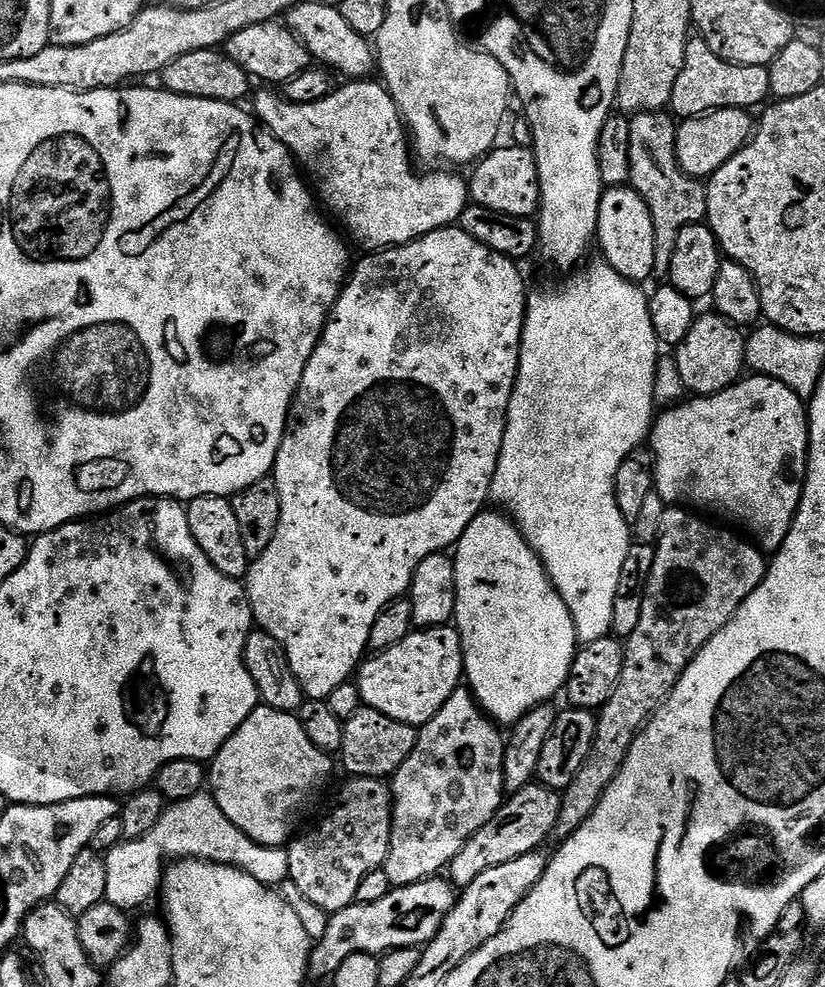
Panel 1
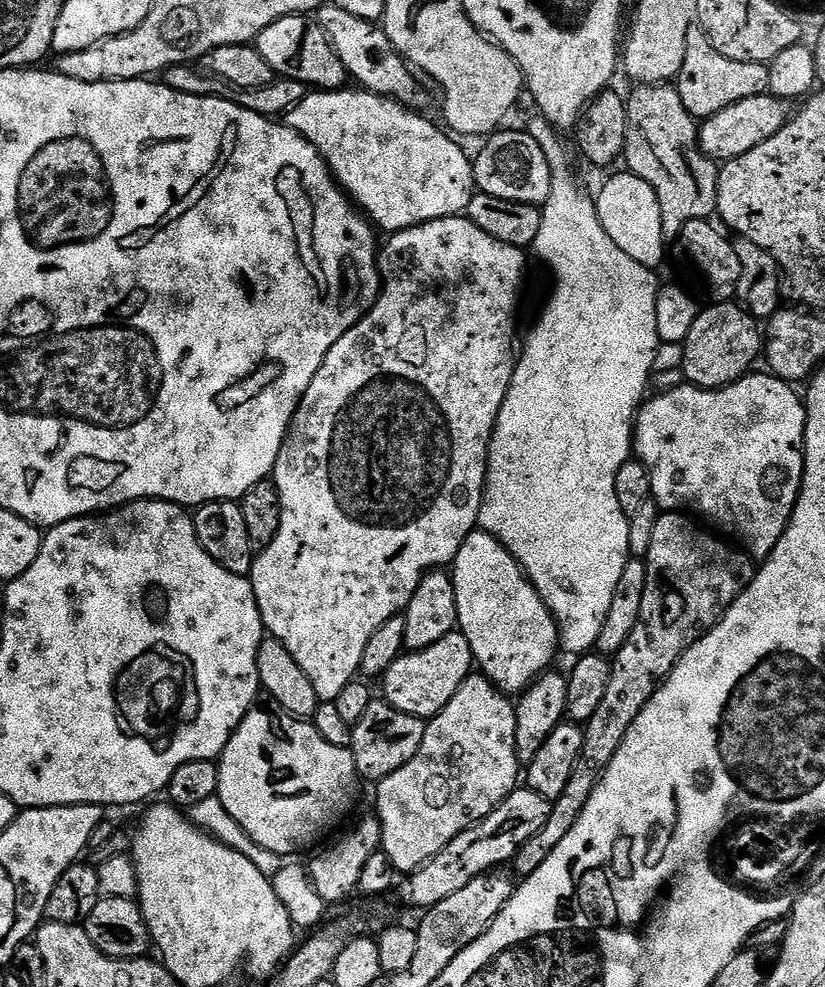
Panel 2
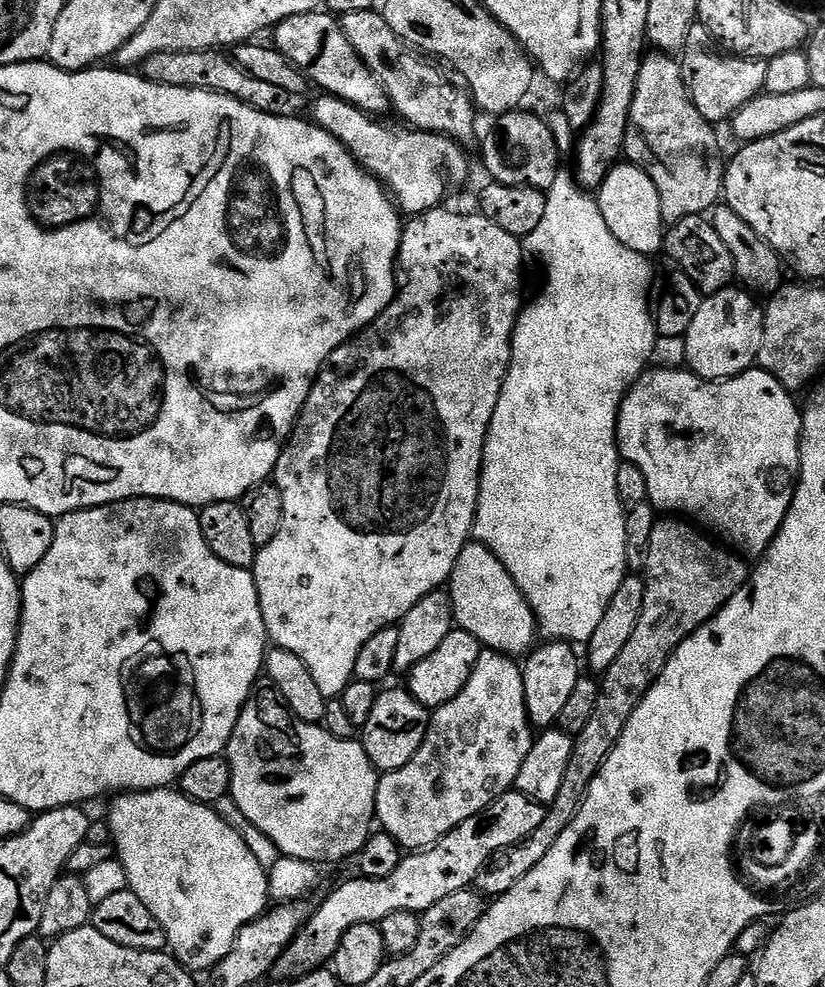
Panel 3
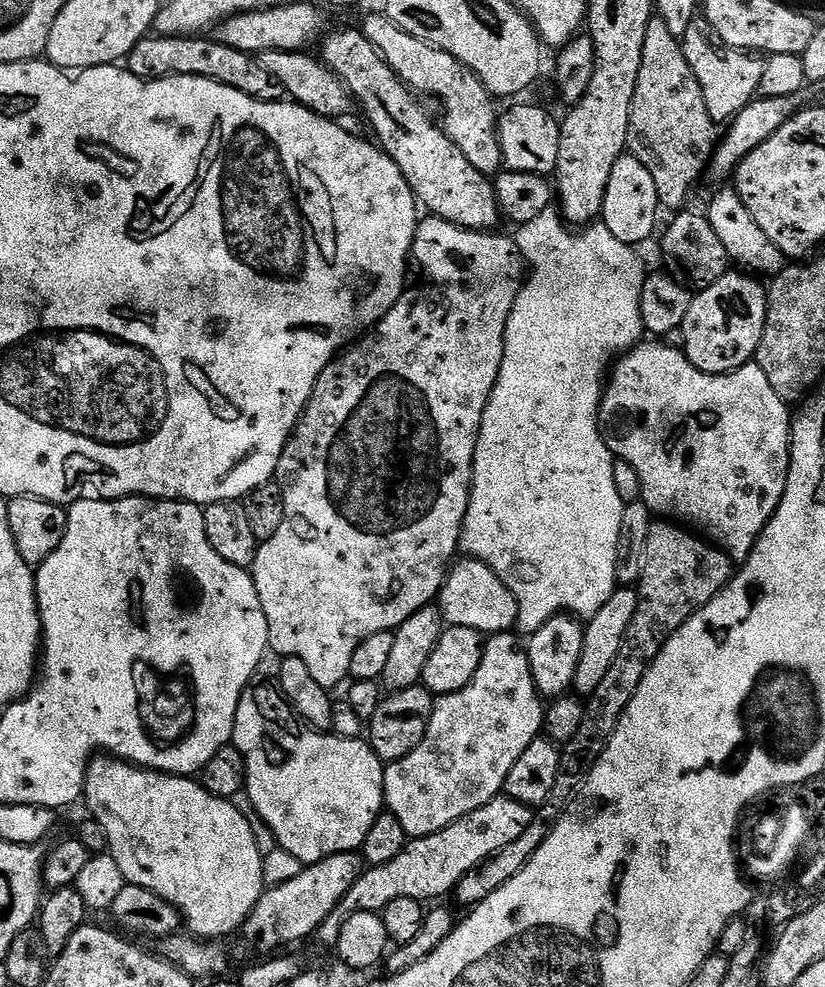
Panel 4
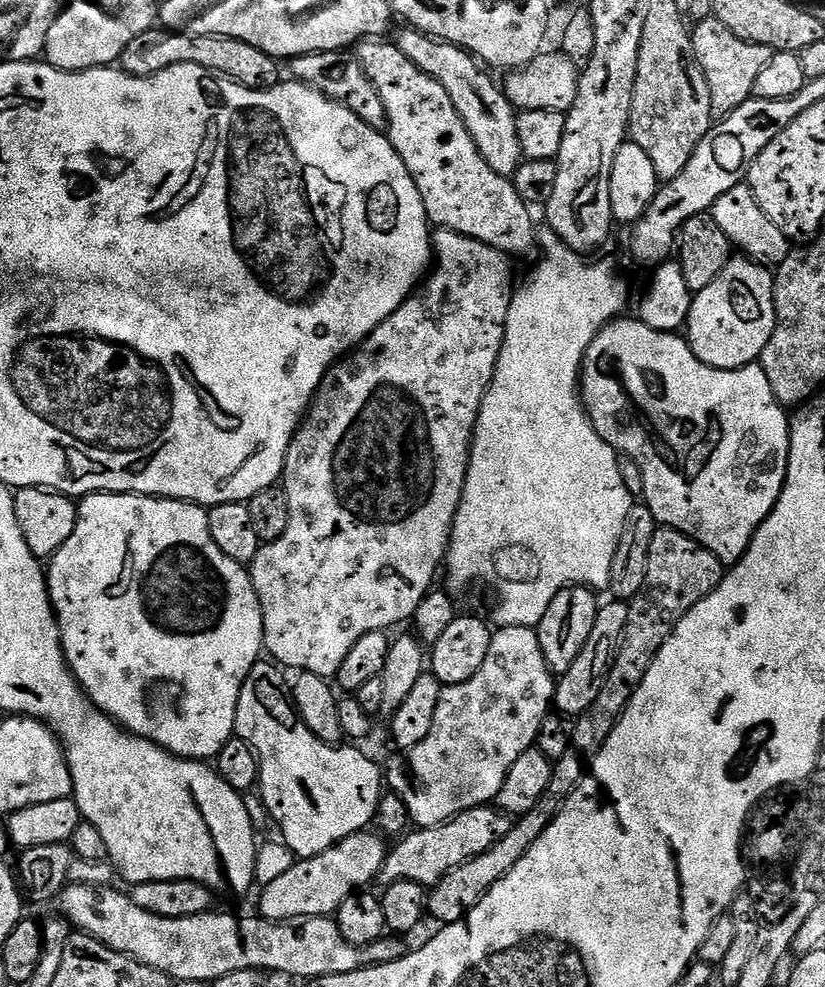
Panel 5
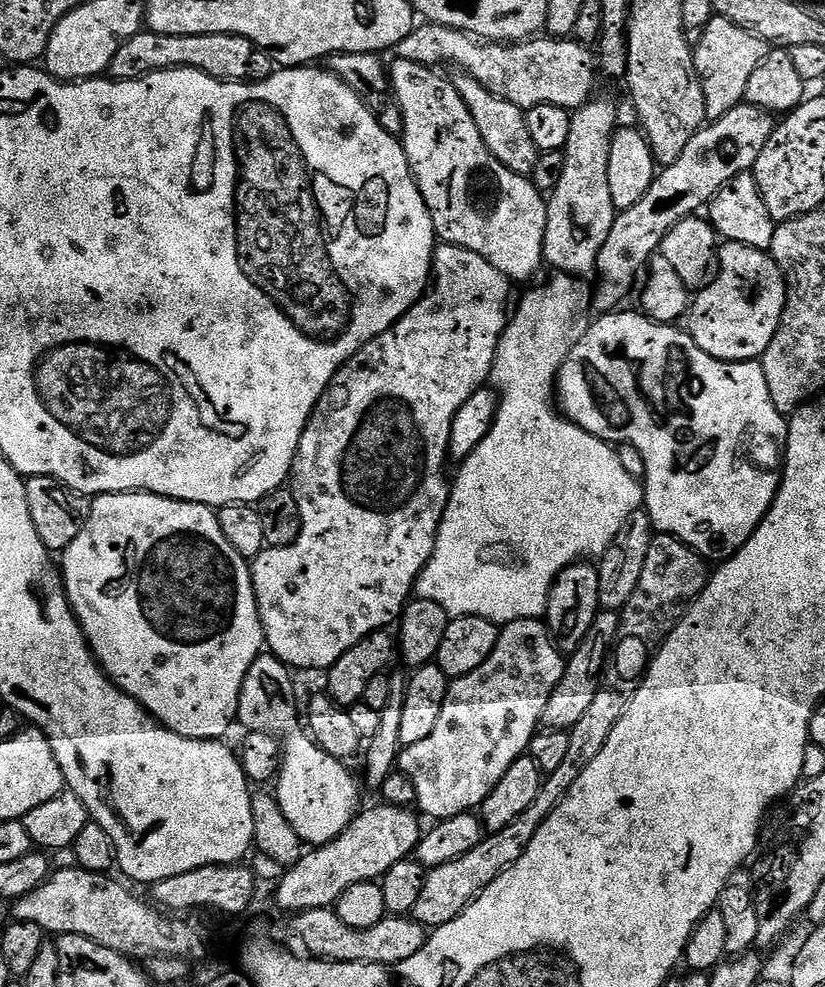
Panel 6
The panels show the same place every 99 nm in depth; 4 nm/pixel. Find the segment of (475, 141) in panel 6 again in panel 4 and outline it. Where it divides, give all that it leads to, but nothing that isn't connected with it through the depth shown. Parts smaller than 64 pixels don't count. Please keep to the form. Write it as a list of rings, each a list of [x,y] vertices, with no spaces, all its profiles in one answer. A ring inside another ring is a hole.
[[[359,27],[340,28],[326,36],[318,51],[319,59],[348,87],[352,99],[364,110],[376,131],[379,147],[402,170],[417,201],[423,207],[425,204],[431,215],[441,216],[460,228],[495,229],[502,213],[493,181],[466,162],[466,154],[450,142],[437,117],[435,120],[423,104],[425,101],[405,86]]]

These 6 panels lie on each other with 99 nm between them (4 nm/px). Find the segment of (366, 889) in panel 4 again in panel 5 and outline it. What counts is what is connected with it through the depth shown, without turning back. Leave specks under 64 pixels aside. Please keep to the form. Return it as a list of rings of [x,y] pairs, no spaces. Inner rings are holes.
[[[492,806],[468,808],[452,819],[445,820],[443,824],[417,827],[415,829],[417,832],[409,831],[403,837],[405,840],[393,852],[391,849],[385,855],[382,869],[383,883],[390,885],[399,880],[410,880],[425,886],[439,885],[440,881],[455,868],[492,849],[512,831],[513,827],[513,821]]]

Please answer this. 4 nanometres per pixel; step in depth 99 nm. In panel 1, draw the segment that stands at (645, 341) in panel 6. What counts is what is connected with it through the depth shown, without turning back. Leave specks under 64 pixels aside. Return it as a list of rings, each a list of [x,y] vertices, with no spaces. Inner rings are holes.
[[[752,374],[747,378],[737,380],[735,384],[713,396],[696,396],[685,399],[673,407],[665,407],[655,417],[650,433],[650,451],[656,458],[654,490],[662,497],[665,505],[683,506],[688,510],[709,508],[714,515],[721,516],[722,519],[729,520],[732,524],[741,524],[749,532],[747,535],[765,554],[775,554],[786,542],[786,534],[790,534],[790,526],[794,522],[800,499],[804,493],[804,479],[808,477],[808,410],[805,401],[790,386],[775,380],[774,377]]]

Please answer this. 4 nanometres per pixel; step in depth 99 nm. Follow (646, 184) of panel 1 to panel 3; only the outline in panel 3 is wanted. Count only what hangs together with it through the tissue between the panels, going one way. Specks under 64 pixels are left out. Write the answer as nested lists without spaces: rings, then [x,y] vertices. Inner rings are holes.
[[[649,51],[638,70],[623,155],[627,163],[637,164],[650,174],[650,182],[658,186],[665,225],[682,222],[682,218],[704,216],[721,203],[726,160],[720,157],[716,132],[698,114],[698,106],[694,106],[682,78],[679,59],[672,54]]]

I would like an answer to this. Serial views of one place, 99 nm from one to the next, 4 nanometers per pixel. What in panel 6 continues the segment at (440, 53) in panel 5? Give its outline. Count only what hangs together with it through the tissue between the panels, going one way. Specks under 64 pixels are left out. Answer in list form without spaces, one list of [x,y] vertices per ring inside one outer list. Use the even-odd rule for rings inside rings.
[[[456,74],[451,77],[452,85],[462,94],[462,102],[470,110],[474,122],[478,126],[478,134],[486,142],[490,154],[498,158],[510,170],[514,170],[520,176],[528,176],[536,169],[538,149],[530,138],[528,129],[528,118],[525,109],[514,106],[514,102],[506,102],[501,96],[494,95],[482,82],[463,74]]]

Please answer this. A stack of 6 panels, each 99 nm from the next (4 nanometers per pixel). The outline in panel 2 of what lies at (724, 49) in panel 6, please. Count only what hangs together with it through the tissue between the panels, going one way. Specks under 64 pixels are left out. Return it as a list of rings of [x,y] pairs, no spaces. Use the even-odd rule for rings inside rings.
[[[699,23],[690,26],[686,34],[686,58],[682,58],[682,70],[676,75],[674,86],[682,98],[682,104],[697,121],[710,119],[714,114],[718,114],[718,110],[734,106],[734,102],[743,102],[746,98],[767,93],[769,82],[768,65],[734,62],[734,58],[726,58],[726,54],[718,54],[718,50],[714,50]]]

